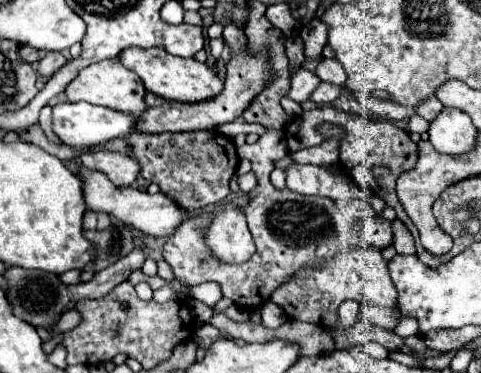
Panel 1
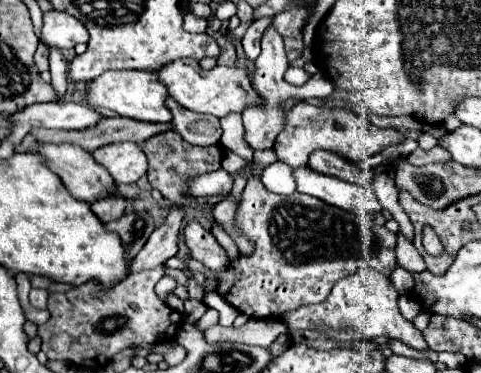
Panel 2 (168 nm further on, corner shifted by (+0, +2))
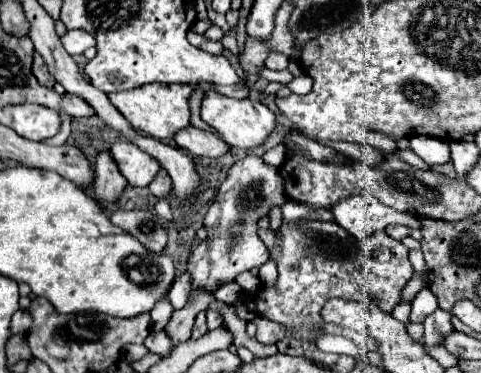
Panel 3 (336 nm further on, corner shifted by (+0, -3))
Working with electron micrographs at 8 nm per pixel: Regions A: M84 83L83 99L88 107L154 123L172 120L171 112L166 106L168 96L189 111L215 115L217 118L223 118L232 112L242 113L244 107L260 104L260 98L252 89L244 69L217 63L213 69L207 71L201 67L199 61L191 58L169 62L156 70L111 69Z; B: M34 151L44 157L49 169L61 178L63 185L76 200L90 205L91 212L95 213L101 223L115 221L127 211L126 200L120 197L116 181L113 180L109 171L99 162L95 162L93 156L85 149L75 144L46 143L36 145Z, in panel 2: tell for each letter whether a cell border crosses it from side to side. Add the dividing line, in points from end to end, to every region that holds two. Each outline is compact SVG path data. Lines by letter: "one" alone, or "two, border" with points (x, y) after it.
A: two, border (154, 70), (156, 78), (163, 85), (168, 95)
B: two, border (119, 195), (103, 196), (90, 206)

